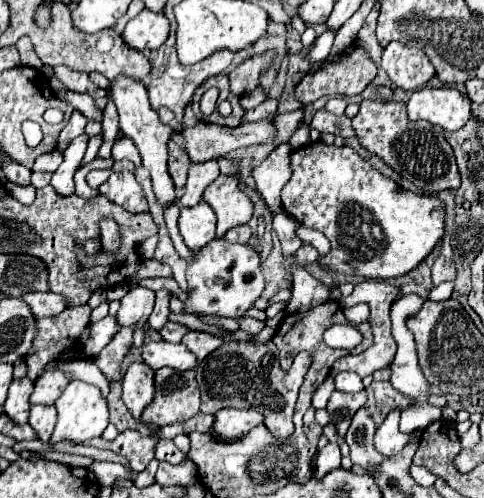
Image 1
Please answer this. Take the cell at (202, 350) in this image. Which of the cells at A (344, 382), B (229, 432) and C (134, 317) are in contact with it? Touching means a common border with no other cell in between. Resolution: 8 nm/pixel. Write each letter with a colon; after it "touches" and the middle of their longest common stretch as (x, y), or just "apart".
A: apart
B: apart
C: apart

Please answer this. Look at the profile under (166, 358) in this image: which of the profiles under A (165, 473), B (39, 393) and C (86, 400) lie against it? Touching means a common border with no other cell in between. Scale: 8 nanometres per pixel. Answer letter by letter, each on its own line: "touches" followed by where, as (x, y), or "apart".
A: apart
B: apart
C: apart

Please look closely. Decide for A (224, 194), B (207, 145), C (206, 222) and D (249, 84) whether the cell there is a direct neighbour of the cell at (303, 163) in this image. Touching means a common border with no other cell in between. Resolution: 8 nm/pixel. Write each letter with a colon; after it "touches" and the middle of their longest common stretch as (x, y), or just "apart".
A: apart
B: apart
C: apart
D: apart

